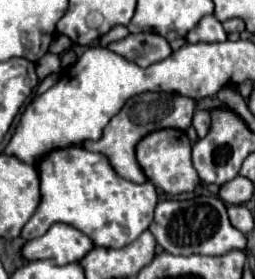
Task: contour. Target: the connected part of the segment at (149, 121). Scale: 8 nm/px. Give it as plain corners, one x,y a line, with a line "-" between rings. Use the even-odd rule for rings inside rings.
141,93
131,97
123,109
107,123
103,137
99,141
85,141
85,149
93,153
103,153
111,167
117,171
127,181
133,183
145,183
147,177
143,171
139,171
139,163
135,159
135,145
149,133
159,131
159,129
189,129
191,119
195,113
195,99
179,95
179,93

